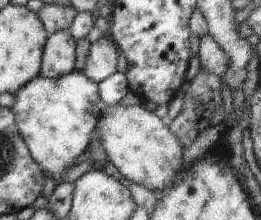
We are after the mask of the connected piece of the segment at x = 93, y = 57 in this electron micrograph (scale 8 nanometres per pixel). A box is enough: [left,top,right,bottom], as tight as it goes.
[82,35,119,84]

